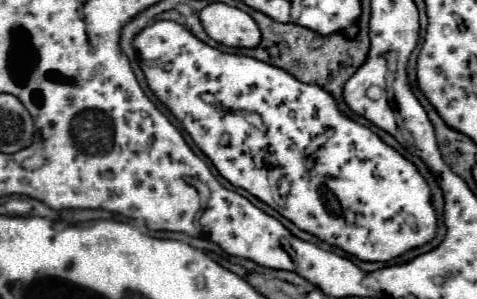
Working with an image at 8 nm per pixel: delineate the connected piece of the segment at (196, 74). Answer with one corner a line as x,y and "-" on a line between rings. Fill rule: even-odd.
159,20
143,28
133,38
133,46
141,54
141,70
151,92
181,122
181,126
189,132
199,150
213,162
219,174
233,186
243,188
261,202
273,206
297,228
365,262
385,262
433,240
437,230
437,216
431,206
431,192
425,178
421,178
409,160
399,158
391,146
379,140
377,134
343,116
337,110
333,98
325,94
323,88
301,84
287,72
281,72
281,68
211,48
193,36
185,26
171,20
-
233,110
255,112
261,118
261,126
249,124
243,114
233,114
-
261,128
265,128
265,142
263,138
257,140
255,146
261,146
261,152
255,152
249,140
251,134
-
329,128
333,134
325,140
323,146
307,156
305,148
311,144
311,140

